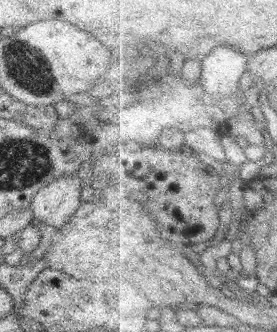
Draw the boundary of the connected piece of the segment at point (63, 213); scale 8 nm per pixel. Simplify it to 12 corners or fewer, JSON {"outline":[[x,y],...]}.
{"outline":[[61,176],[29,204],[34,222],[57,231],[75,215],[84,178]]}

